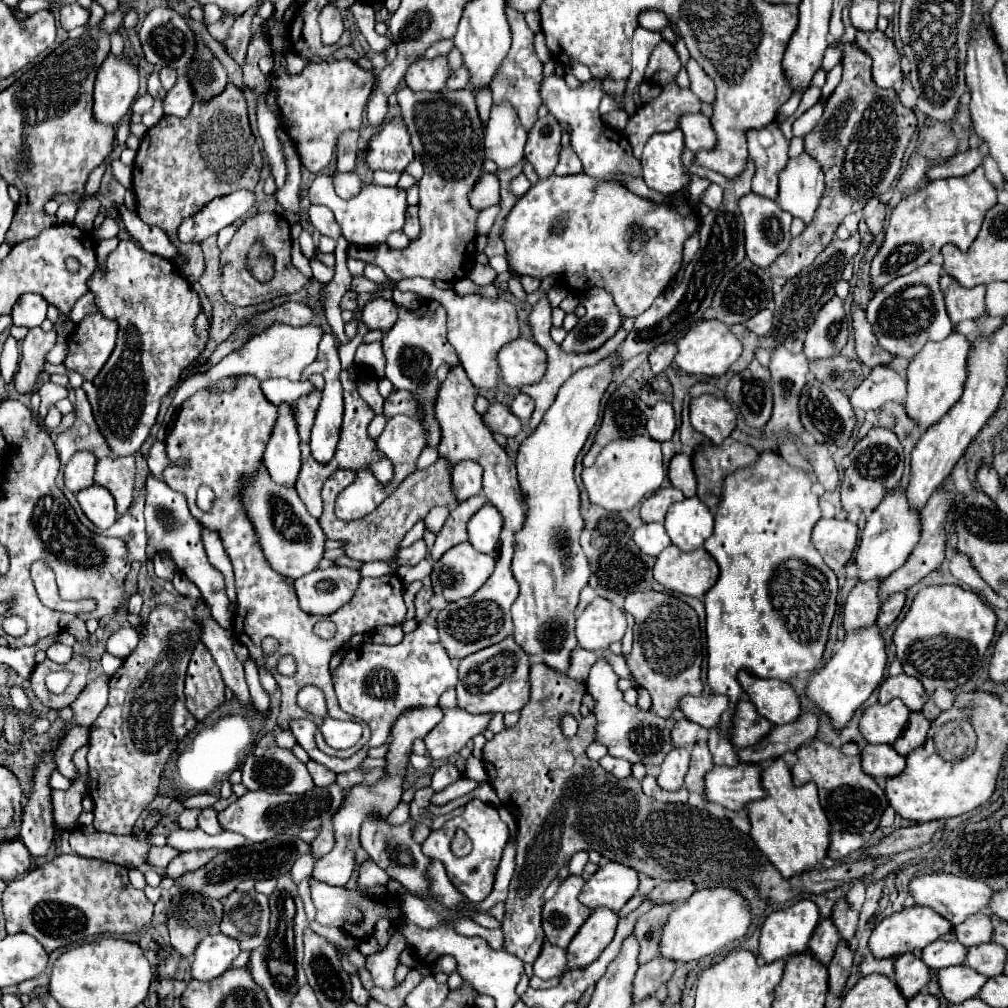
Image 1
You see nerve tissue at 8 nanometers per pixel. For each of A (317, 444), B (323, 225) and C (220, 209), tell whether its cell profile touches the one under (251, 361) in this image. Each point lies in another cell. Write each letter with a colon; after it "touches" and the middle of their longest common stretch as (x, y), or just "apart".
A: touches (312, 361)
B: apart
C: apart

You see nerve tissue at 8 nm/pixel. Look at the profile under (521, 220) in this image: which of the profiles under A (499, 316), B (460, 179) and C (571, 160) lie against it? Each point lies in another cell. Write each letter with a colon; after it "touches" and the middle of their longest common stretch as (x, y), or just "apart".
A: apart
B: apart
C: touches (568, 174)

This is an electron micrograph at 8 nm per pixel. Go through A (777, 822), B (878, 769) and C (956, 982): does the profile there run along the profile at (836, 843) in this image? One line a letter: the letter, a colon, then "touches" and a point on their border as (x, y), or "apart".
A: touches (828, 843)
B: apart
C: apart

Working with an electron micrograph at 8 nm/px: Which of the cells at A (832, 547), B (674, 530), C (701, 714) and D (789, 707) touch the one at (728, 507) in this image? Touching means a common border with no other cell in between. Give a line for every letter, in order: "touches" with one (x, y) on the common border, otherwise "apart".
A: touches (819, 552)
B: touches (712, 529)
C: touches (723, 695)
D: touches (758, 676)

